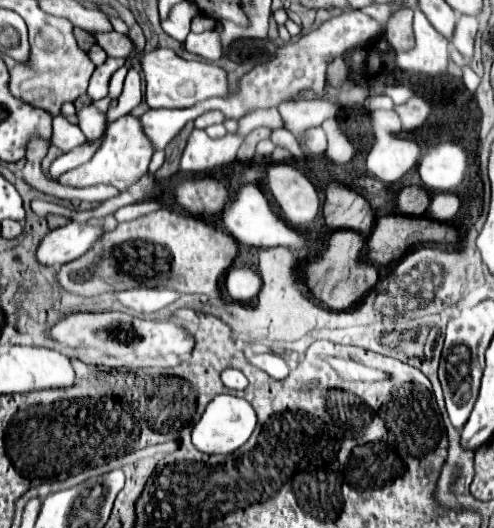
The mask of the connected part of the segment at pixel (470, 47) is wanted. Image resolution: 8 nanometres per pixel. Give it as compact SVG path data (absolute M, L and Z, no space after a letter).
M460 16L454 36L452 36L452 44L456 50L460 50L460 54L464 58L472 58L474 52L474 38L476 38L476 30L478 30L478 20L474 16Z

